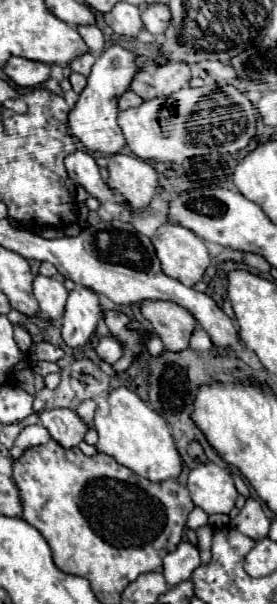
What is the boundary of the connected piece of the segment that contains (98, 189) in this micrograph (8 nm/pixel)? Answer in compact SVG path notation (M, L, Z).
M76 150L72 152L70 156L66 156L64 160L66 164L66 170L68 170L68 176L86 188L88 194L92 194L94 198L98 200L112 200L116 204L124 204L124 200L120 200L120 196L116 196L102 180L100 176L100 168L96 164L96 160L88 154L88 152L82 152L82 150Z

